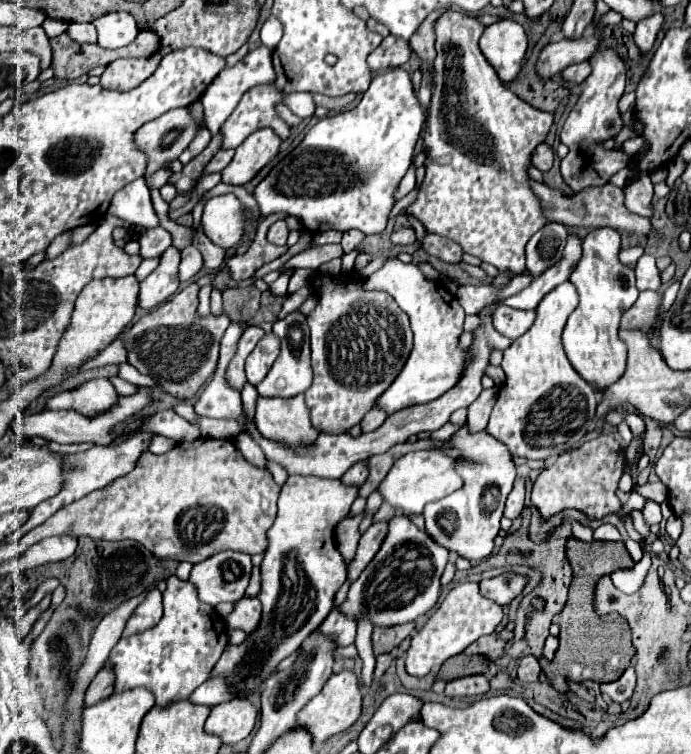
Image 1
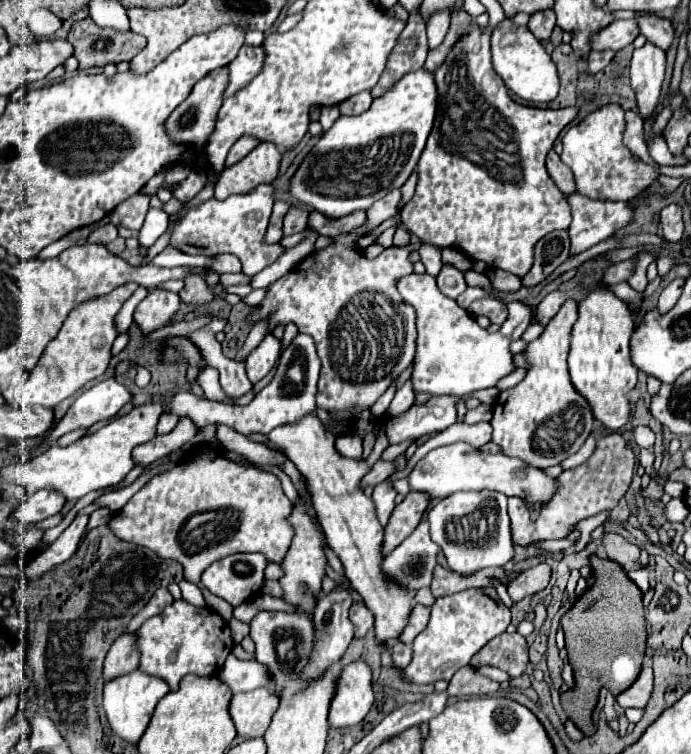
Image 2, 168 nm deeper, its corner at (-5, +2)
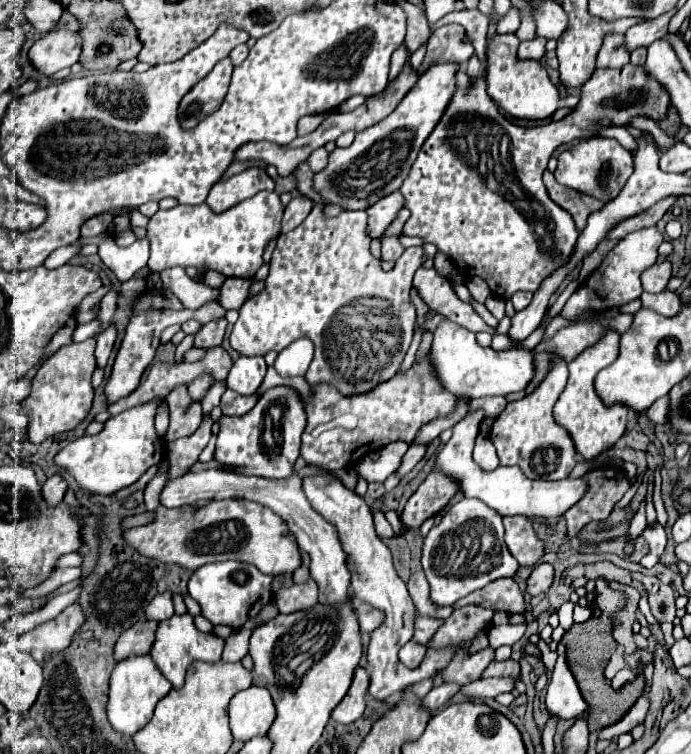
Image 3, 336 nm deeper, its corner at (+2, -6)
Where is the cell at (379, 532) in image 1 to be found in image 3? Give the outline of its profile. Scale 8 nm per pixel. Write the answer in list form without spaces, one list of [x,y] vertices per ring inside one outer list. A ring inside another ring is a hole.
[[[433,469],[429,477],[419,485],[419,489],[405,503],[405,509],[399,515],[401,533],[405,533],[407,529],[421,527],[421,523],[431,515],[439,513],[455,493],[457,489],[453,489],[453,481],[449,481],[449,477]]]

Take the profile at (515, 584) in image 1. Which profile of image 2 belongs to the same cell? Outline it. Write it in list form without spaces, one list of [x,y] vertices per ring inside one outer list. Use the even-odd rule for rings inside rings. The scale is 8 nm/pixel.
[[[540,563],[524,573],[520,573],[514,581],[510,581],[508,585],[508,593],[514,601],[522,601],[526,595],[534,595],[534,593],[540,593],[542,589],[546,589],[548,581],[550,581],[550,565],[546,563]]]

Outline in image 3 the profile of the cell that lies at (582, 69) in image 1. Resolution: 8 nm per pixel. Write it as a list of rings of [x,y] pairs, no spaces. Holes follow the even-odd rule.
[[[607,35],[597,53],[597,67],[623,67],[629,63],[629,51],[623,47],[623,35]]]

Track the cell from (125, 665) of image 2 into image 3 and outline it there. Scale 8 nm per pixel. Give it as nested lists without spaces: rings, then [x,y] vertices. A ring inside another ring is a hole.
[[[139,621],[133,627],[129,627],[129,631],[121,633],[113,651],[115,663],[135,655],[147,655],[153,645],[155,629],[157,629],[157,621]]]

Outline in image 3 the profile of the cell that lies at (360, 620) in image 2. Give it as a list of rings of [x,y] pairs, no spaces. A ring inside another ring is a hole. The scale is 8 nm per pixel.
[[[355,605],[355,613],[357,613],[357,621],[359,621],[359,629],[361,633],[371,633],[373,629],[377,629],[377,625],[381,625],[383,621],[383,613],[369,607],[369,605]]]

